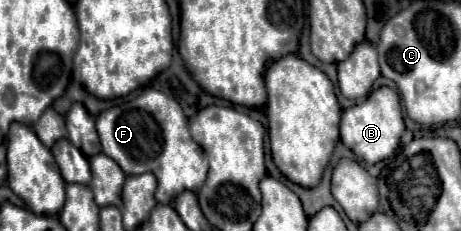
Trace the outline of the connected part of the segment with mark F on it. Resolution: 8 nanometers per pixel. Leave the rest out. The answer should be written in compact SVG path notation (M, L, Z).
M144 89L132 101L106 109L96 119L96 131L100 135L102 151L112 157L126 175L154 173L158 179L156 201L172 203L182 191L198 193L206 181L208 161L200 145L190 137L188 119L174 97Z

